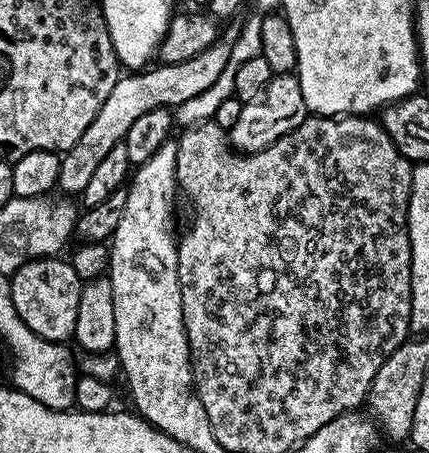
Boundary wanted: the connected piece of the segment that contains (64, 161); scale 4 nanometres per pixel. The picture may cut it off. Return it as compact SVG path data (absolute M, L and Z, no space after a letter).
M228 23L211 46L186 62L160 63L143 73L118 77L114 89L101 104L94 121L83 132L83 137L75 142L75 146L62 153L58 189L73 194L71 196L80 194L86 188L88 179L95 174L95 169L103 160L104 155L124 141L127 130L140 115L157 108L172 109L203 94L226 69L240 33L240 23Z

